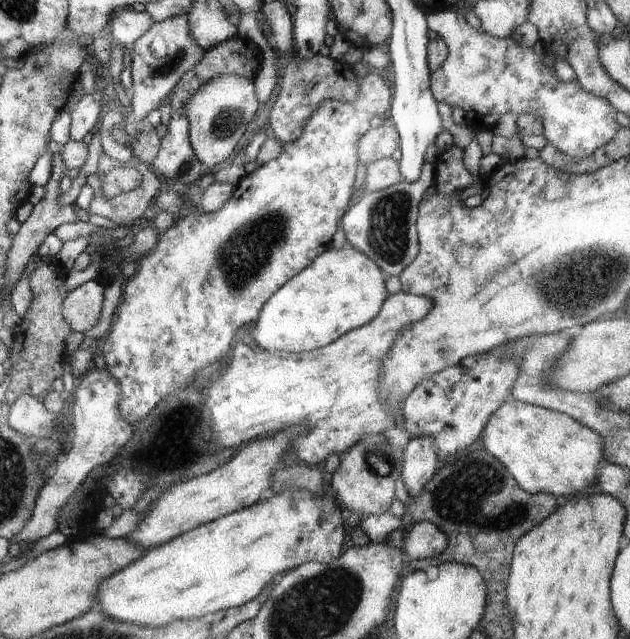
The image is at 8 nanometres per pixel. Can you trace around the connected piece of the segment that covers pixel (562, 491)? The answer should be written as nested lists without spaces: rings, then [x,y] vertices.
[[[509,399],[504,402],[487,421],[482,430],[484,450],[494,456],[511,473],[523,490],[529,494],[541,493],[541,490],[555,497],[570,497],[575,493],[589,491],[598,471],[597,464],[604,458],[603,437],[589,427],[580,425],[579,422],[566,414],[544,409],[537,405]]]

